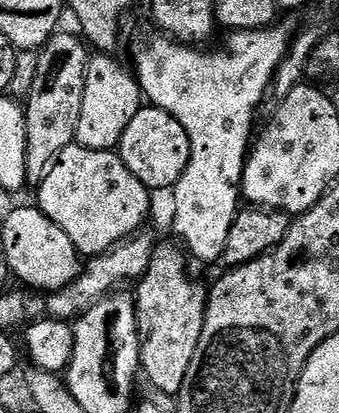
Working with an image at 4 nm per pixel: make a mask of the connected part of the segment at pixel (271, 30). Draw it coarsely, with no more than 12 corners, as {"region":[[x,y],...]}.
{"region":[[280,20],[228,50],[137,52],[141,95],[190,140],[170,191],[183,249],[219,263],[256,109],[292,47]]}

